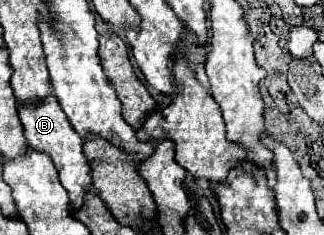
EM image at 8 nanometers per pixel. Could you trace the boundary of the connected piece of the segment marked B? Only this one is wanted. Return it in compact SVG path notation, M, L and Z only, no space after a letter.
M50 95L42 105L18 105L20 109L20 121L24 125L24 137L28 141L28 147L42 151L46 155L50 155L60 183L64 185L64 189L70 195L72 201L72 209L80 209L82 201L86 201L86 193L94 191L92 187L92 169L82 153L82 139L80 135L72 129L68 117L64 115L64 111L60 109L60 103L56 101L54 95Z

